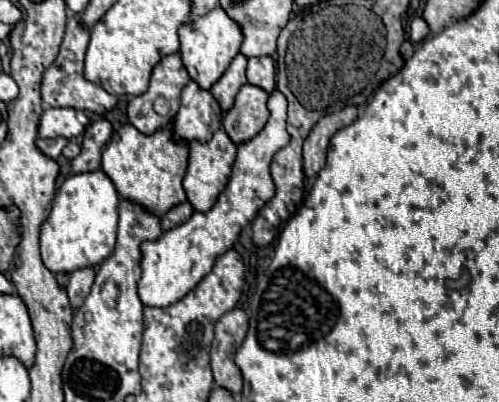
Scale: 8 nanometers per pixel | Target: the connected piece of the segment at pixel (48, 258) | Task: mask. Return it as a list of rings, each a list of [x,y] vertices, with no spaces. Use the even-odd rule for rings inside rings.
[[[102,173],[70,175],[58,189],[48,219],[42,225],[42,261],[52,273],[74,273],[76,269],[96,267],[108,259],[116,245],[120,197],[112,181]]]

